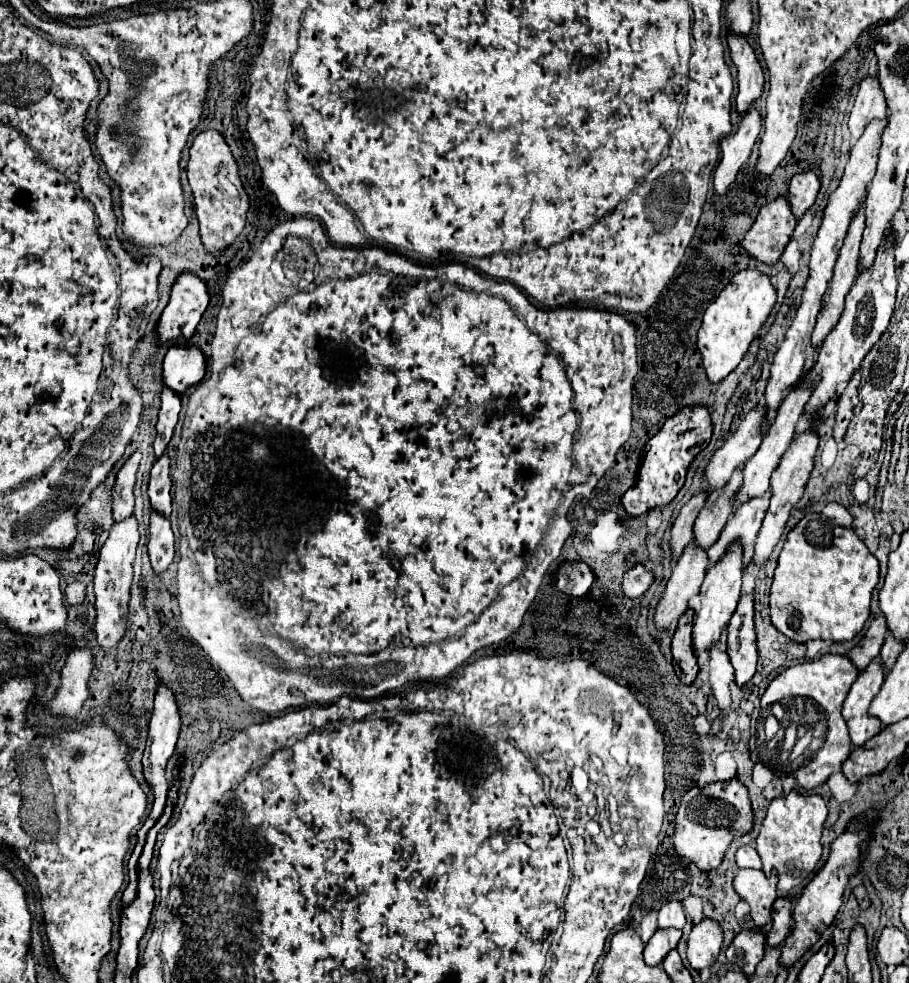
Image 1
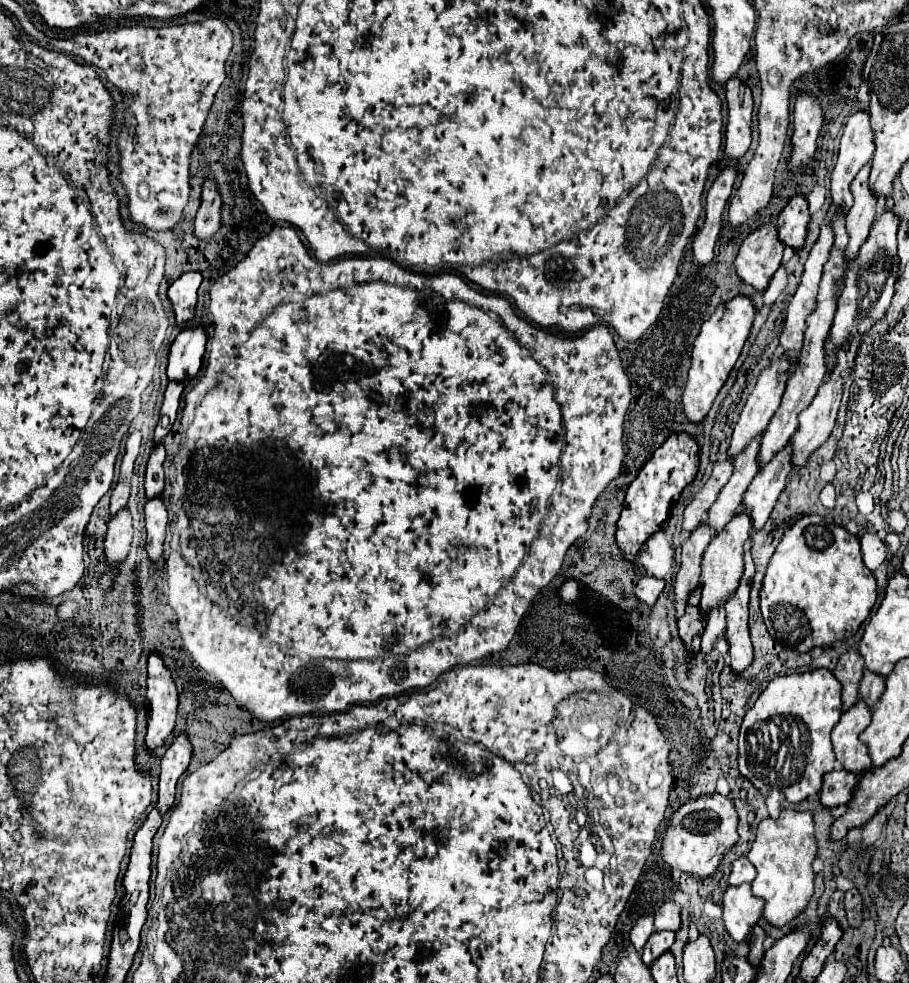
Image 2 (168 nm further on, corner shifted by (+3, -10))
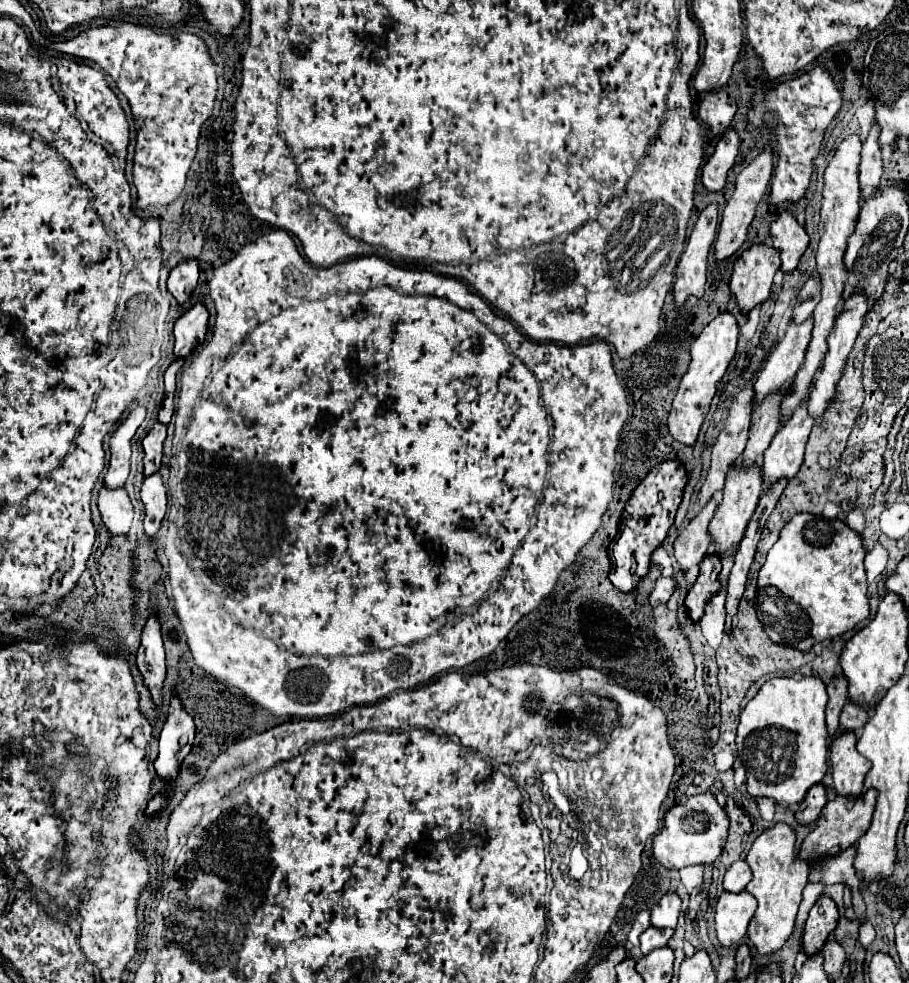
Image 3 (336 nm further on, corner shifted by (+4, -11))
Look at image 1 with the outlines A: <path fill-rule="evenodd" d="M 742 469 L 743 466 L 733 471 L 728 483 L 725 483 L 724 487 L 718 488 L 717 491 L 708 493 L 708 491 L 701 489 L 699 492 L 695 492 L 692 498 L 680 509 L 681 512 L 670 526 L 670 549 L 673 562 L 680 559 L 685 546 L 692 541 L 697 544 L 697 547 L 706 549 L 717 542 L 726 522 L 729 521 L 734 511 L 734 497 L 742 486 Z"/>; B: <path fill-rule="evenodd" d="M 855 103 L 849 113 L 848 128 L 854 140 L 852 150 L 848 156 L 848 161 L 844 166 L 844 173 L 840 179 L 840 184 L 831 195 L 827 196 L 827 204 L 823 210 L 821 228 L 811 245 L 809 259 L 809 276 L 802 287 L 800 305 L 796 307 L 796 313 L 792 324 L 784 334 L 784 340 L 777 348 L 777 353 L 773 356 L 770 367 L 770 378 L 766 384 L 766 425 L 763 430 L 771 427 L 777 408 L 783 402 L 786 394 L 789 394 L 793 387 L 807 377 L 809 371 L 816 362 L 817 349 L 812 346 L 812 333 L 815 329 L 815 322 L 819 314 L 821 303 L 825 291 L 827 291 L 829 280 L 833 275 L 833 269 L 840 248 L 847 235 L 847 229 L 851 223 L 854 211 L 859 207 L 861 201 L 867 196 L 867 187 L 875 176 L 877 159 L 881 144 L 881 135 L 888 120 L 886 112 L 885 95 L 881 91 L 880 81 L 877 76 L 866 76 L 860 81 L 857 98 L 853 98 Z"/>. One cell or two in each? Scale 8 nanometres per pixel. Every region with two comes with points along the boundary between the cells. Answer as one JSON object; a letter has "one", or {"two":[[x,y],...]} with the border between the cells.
{"A":{"two":[[708,493],[702,508],[693,522],[694,540]]},"B":{"two":[[885,119],[873,119],[854,141]]}}

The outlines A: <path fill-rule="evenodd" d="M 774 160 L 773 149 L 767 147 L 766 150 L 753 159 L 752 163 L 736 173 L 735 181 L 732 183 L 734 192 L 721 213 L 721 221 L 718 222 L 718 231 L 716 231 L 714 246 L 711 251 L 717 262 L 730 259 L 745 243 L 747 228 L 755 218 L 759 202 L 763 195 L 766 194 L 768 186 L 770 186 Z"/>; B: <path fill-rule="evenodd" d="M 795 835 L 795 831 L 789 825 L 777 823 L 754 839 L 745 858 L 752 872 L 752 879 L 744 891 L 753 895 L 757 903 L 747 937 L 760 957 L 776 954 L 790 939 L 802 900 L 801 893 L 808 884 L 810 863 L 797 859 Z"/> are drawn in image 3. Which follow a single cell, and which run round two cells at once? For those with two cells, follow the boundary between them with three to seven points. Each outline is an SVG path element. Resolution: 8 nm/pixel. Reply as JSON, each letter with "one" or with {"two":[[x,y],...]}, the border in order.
{"A":"one","B":"one"}

